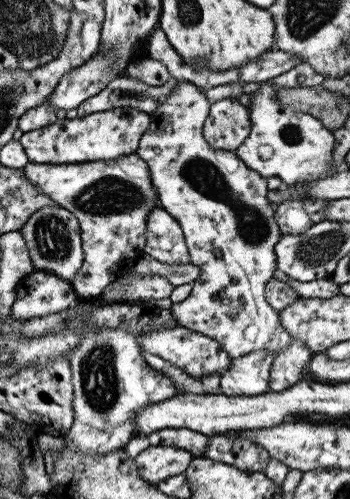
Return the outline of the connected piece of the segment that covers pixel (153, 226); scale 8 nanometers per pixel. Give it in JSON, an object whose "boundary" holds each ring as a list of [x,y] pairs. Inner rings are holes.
{"boundary":[[[153,208],[146,222],[143,253],[169,265],[190,262],[184,233],[176,219],[163,208]]]}

